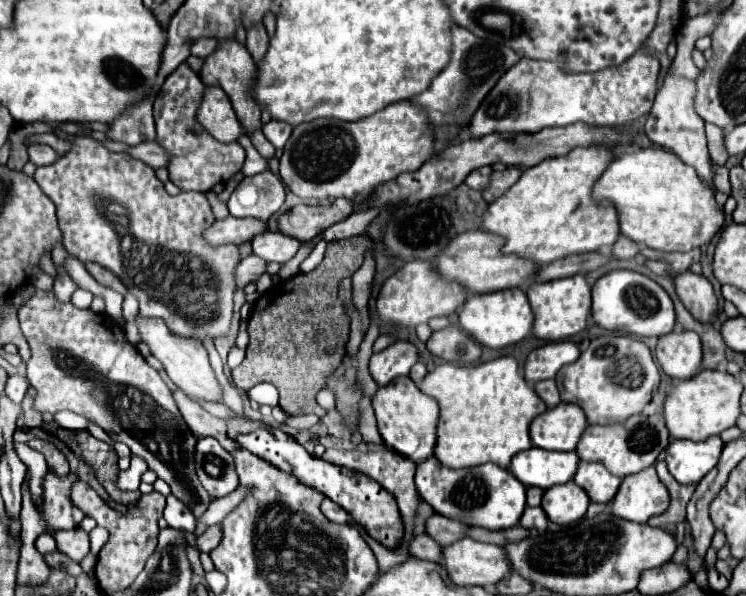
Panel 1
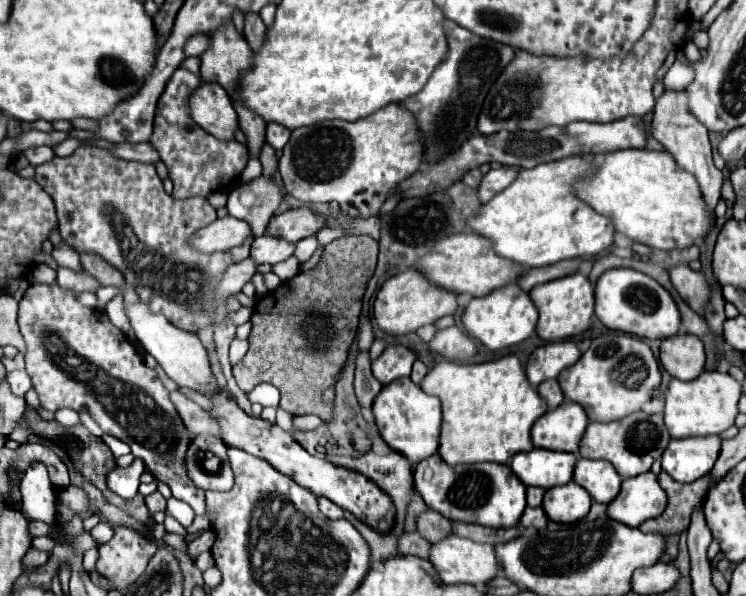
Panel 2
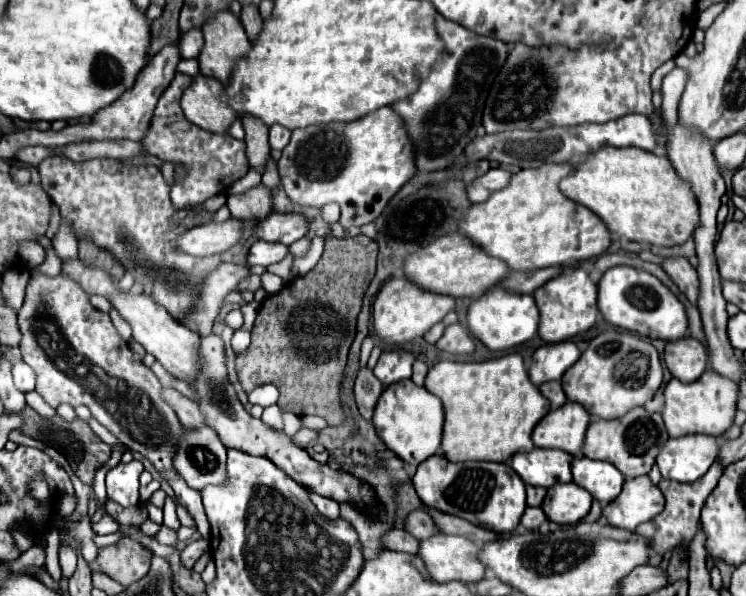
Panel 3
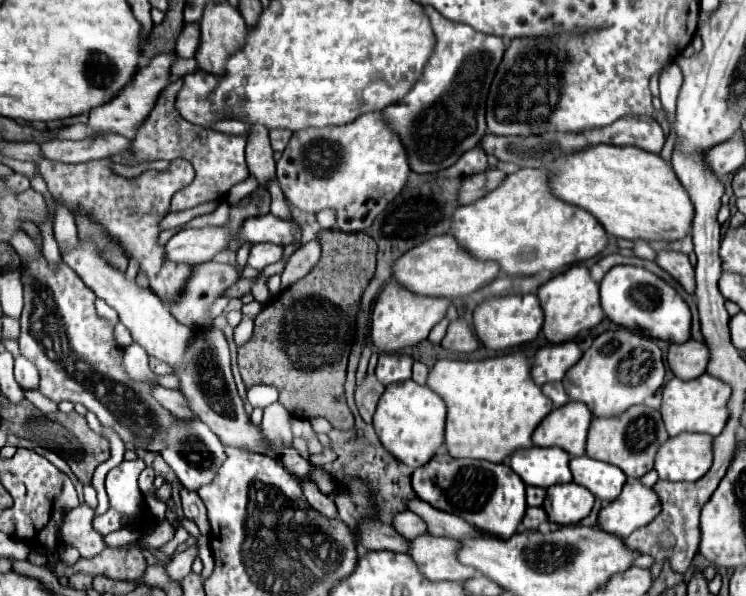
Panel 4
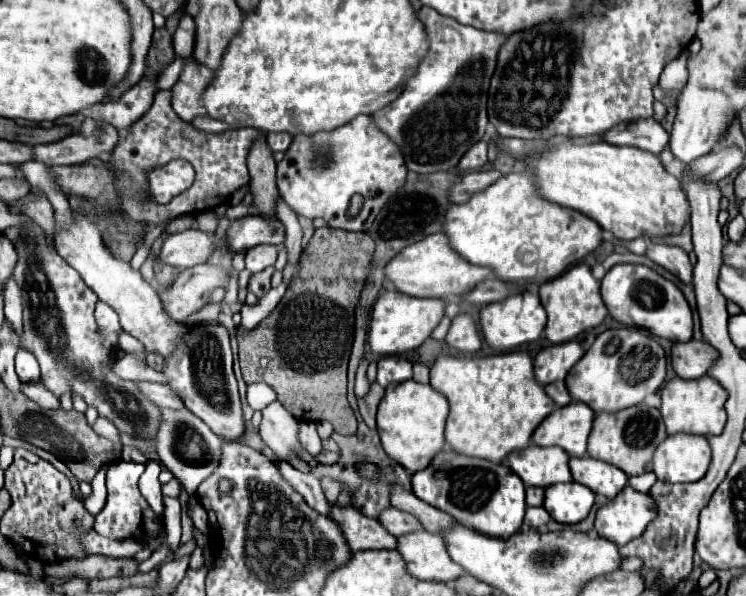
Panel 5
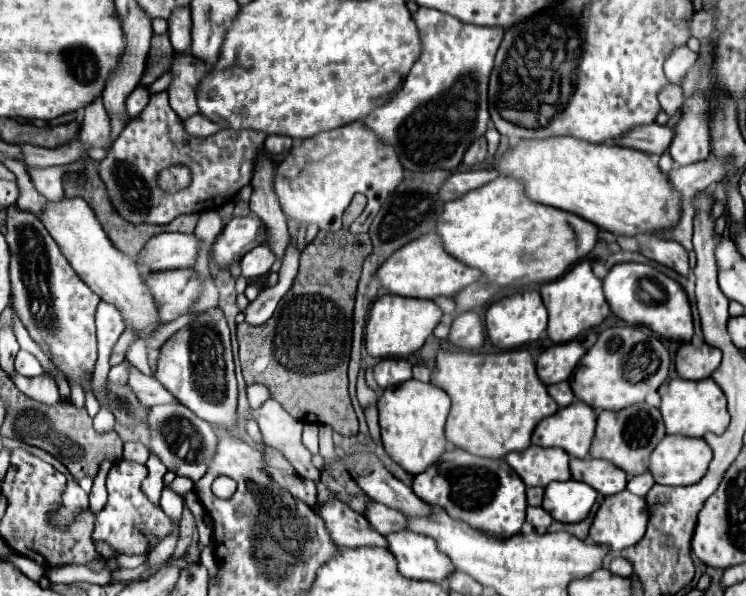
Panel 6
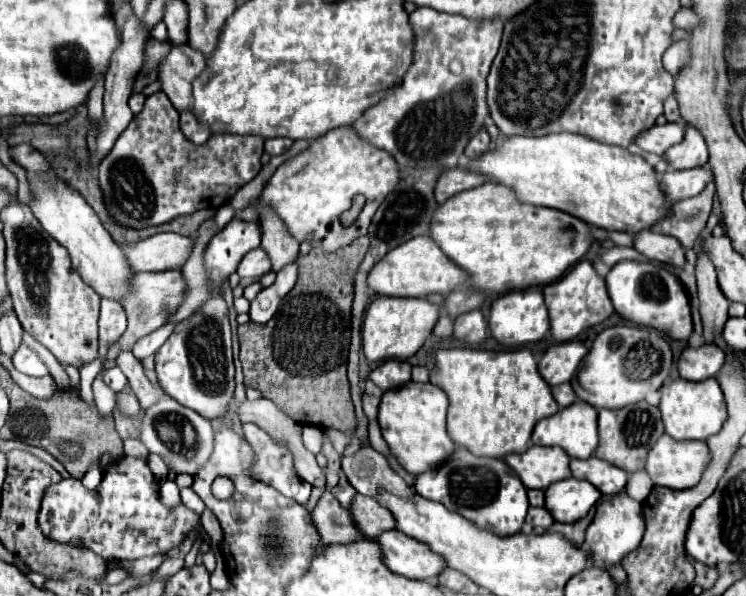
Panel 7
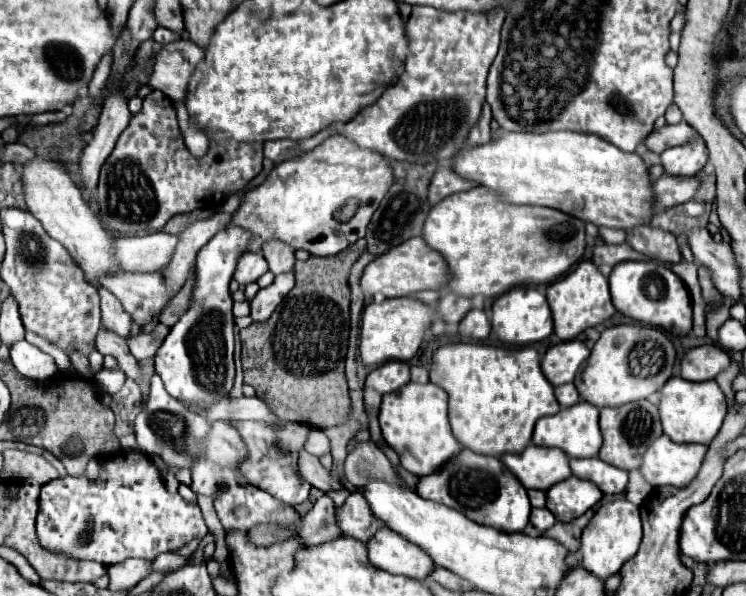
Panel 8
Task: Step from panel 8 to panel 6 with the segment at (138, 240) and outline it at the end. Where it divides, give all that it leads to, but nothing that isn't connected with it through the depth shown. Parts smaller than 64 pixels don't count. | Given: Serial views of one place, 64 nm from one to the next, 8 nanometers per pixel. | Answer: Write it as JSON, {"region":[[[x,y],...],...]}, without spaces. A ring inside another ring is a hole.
{"region":[[[158,234],[144,246],[142,264],[150,270],[176,270],[192,268],[200,252],[196,234]]]}

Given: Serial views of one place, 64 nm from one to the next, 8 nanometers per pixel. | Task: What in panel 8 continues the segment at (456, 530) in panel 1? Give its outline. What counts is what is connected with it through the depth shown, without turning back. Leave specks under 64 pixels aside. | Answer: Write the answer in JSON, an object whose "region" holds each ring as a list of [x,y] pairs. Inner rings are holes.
{"region":[[[352,492],[344,506],[336,510],[340,530],[346,536],[358,538],[358,540],[368,540],[374,536],[378,528],[384,528],[382,520],[376,520],[376,516],[370,510],[368,500],[362,496],[362,492]]]}

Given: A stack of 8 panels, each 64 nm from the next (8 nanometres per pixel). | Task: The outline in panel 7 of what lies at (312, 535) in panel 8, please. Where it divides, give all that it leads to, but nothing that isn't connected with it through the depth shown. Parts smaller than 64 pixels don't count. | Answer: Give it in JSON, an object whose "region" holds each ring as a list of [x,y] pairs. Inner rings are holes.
{"region":[[[324,490],[318,506],[312,510],[312,520],[322,536],[322,542],[328,544],[352,544],[364,540],[364,532],[356,526],[350,512],[340,506],[340,502]]]}

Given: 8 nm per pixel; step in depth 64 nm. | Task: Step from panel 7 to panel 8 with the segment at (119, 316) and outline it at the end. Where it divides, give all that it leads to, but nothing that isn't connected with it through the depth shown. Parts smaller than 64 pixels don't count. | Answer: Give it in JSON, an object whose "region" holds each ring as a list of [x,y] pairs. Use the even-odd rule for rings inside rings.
{"region":[[[100,288],[100,298],[102,298],[102,326],[114,334],[128,334],[132,318],[128,316],[128,312],[124,312],[120,300],[112,296],[106,288]]]}

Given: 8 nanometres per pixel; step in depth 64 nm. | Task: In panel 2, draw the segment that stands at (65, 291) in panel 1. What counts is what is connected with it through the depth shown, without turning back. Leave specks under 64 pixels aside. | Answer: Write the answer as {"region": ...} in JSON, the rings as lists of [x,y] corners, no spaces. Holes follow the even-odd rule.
{"region":[[[58,268],[56,282],[62,290],[74,290],[74,292],[84,292],[84,290],[96,292],[100,288],[100,284],[96,284],[96,280],[92,280],[86,272],[72,272],[68,268]]]}

